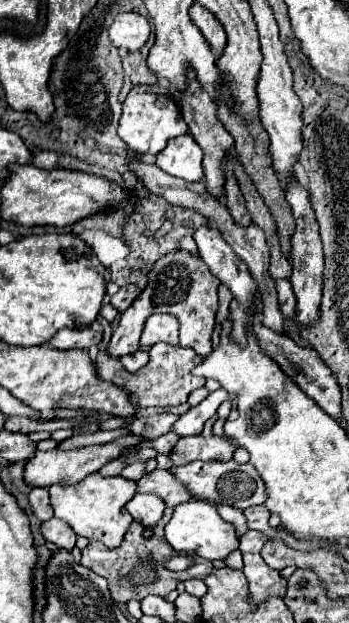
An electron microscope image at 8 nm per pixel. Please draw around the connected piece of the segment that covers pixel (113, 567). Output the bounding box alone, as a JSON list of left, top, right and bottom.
[82,513,212,603]

